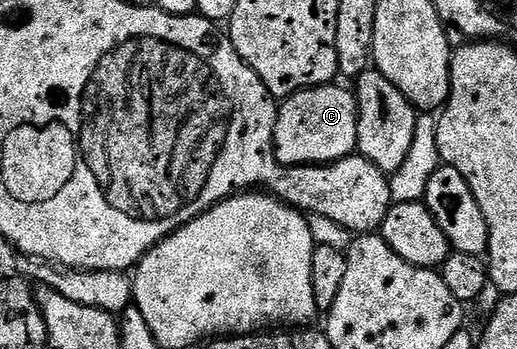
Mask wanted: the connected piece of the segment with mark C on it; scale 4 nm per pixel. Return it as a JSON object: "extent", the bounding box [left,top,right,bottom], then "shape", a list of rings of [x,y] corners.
{"extent":[276,84,358,165],"shape":[[[339,84],[303,89],[293,97],[283,98],[276,110],[276,158],[282,165],[330,165],[357,152],[358,111],[353,90],[339,89]]]}

